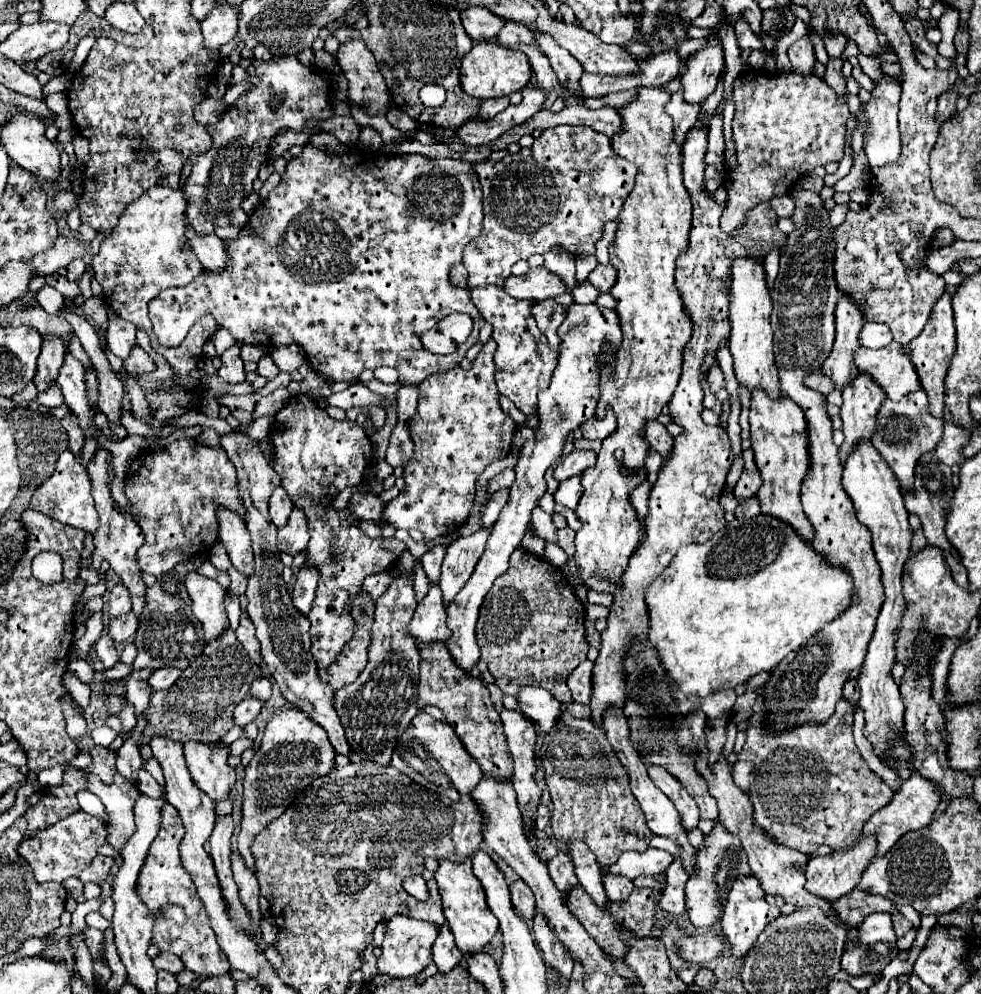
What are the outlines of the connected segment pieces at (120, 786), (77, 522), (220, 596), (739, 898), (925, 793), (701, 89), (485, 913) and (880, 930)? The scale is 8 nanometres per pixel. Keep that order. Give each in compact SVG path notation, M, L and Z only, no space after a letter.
M120 772L114 774L114 782L110 786L98 784L96 788L90 784L90 774L86 774L86 788L92 790L104 804L108 822L106 822L106 844L114 850L122 850L136 832L134 824L134 804L140 798L140 790L136 784L128 782Z
M68 450L60 454L54 474L46 482L42 482L42 486L34 492L30 508L40 510L42 514L46 514L46 516L50 516L50 518L54 518L54 520L58 520L62 524L86 530L88 534L94 534L96 526L98 526L98 514L96 514L94 498L92 498L92 492L90 492L88 472L74 458L74 454L68 452Z
M190 572L186 576L186 590L192 598L192 614L202 622L204 642L208 644L212 638L220 638L224 630L228 630L228 616L224 608L226 588L212 578Z
M742 876L738 878L738 882L734 882L734 888L726 900L722 918L720 918L720 934L724 936L726 944L730 946L730 954L736 958L744 958L744 954L748 954L748 950L754 946L756 938L760 936L760 932L780 914L778 908L772 908L766 900L764 900L764 890L760 886L760 882L754 876Z
M912 774L910 780L906 780L900 786L900 792L894 794L892 802L888 806L884 806L882 810L878 810L866 824L862 834L876 834L876 856L884 856L900 836L904 836L910 830L920 830L924 826L928 826L934 818L934 812L940 804L940 790L936 790L934 782L928 782L926 778L920 778L920 774Z
M714 32L706 36L710 46L694 52L688 58L688 68L682 76L684 100L690 104L702 104L718 84L718 76L724 68L724 50L720 34Z
M438 858L438 870L434 872L434 880L438 884L448 928L452 930L452 934L456 938L456 946L464 954L482 952L482 948L498 932L498 922L496 922L496 916L488 910L484 890L480 886L478 878L472 874L472 860L466 858L464 862L452 862L446 858Z
M870 914L858 926L858 942L846 944L840 966L850 976L876 974L898 956L890 914Z

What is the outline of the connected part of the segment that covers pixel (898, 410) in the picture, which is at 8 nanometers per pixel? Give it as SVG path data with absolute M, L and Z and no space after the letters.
M916 390L912 394L906 394L898 402L884 400L878 414L878 432L872 438L872 444L888 462L900 486L904 486L904 490L912 490L916 462L924 452L932 452L936 448L936 444L940 442L942 430L944 430L944 420L930 416L928 396L924 394L924 390Z

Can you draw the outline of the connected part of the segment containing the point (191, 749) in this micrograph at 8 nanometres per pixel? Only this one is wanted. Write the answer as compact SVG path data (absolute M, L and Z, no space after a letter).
M188 742L184 756L192 782L212 798L212 802L226 800L232 784L236 782L234 768L228 766L228 746L206 746L200 742Z

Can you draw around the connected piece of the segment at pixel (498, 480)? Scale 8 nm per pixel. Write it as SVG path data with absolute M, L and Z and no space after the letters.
M504 468L498 476L494 476L488 482L488 494L492 496L500 486L512 486L512 482L514 482L514 468Z

